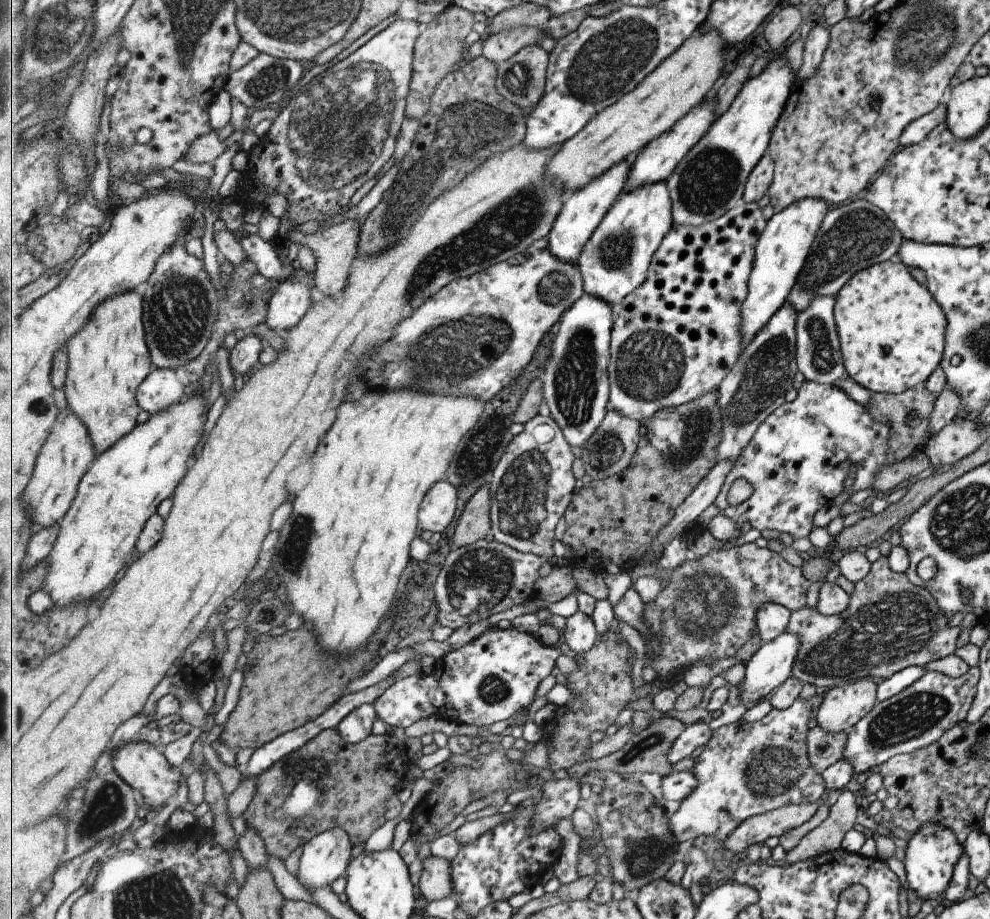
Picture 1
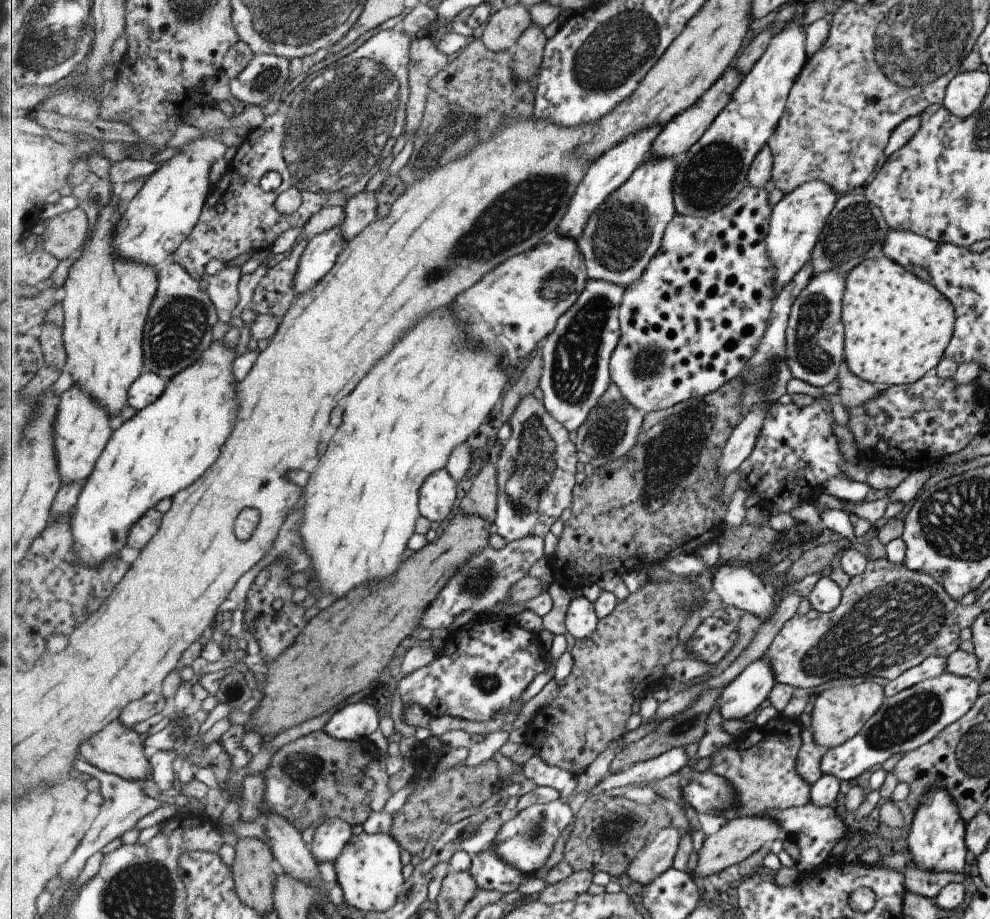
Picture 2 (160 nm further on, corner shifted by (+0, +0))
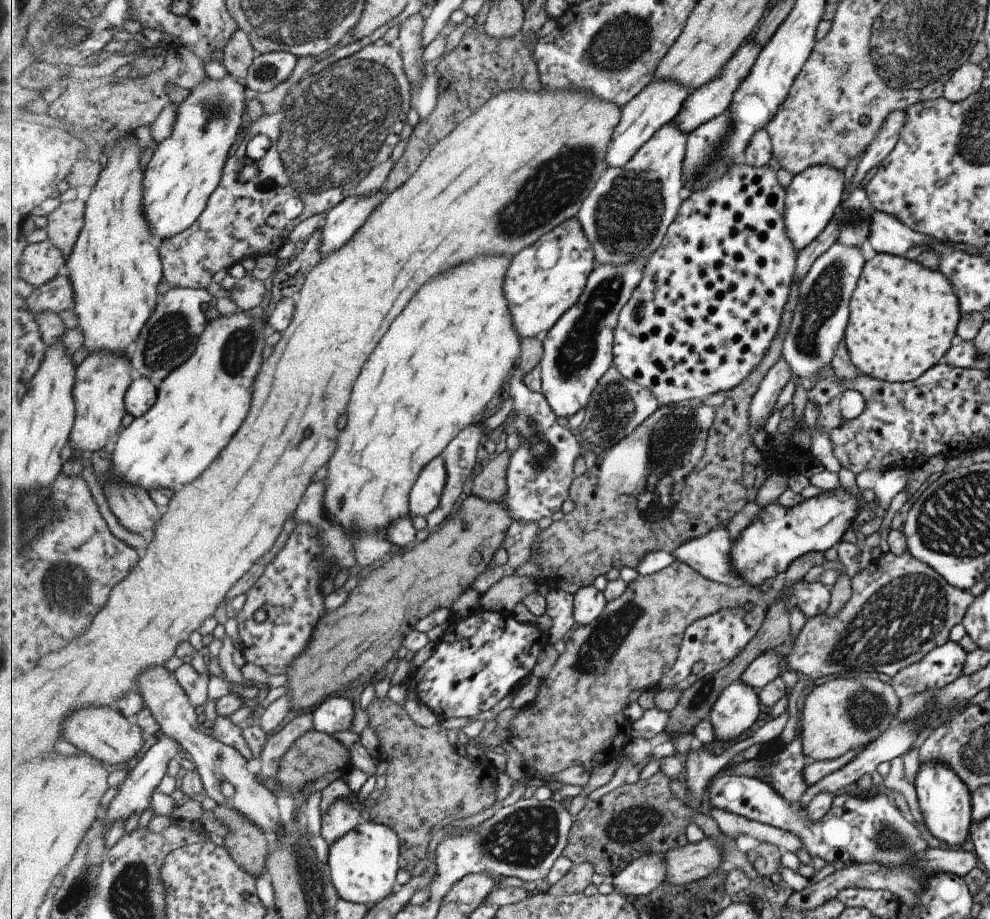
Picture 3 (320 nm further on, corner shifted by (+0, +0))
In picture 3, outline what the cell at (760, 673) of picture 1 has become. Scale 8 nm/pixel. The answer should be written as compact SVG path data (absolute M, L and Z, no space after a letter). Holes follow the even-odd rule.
M741 680L728 686L721 693L721 696L717 699L710 712L709 720L716 734L715 741L724 742L725 747L733 745L736 738L743 736L749 728L753 728L753 724L757 720L764 716L763 708L761 707L763 707L763 704L756 687L749 686L748 683L744 683Z

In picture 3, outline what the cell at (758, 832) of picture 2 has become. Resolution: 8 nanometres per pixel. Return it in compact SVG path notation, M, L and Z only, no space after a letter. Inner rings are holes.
M705 837L702 841L687 843L667 851L665 860L666 883L685 886L709 876L721 866L721 849L713 844L713 840Z

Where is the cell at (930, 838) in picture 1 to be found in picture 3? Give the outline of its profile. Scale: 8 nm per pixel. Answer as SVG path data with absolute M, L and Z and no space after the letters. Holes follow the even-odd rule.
M925 761L918 764L912 784L919 808L925 817L927 830L935 838L943 840L947 846L962 844L967 838L968 828L972 822L970 792L965 783L954 773L953 769L941 761Z

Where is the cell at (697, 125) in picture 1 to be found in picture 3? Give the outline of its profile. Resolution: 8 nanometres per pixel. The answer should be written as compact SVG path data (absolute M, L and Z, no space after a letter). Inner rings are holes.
M757 40L749 41L743 45L736 56L724 66L724 70L719 73L707 85L700 86L688 96L685 101L684 108L676 116L676 123L688 134L691 134L696 128L702 124L708 123L710 120L716 119L721 113L730 108L735 93L740 89L743 81L751 74L755 63L762 51L761 44Z

